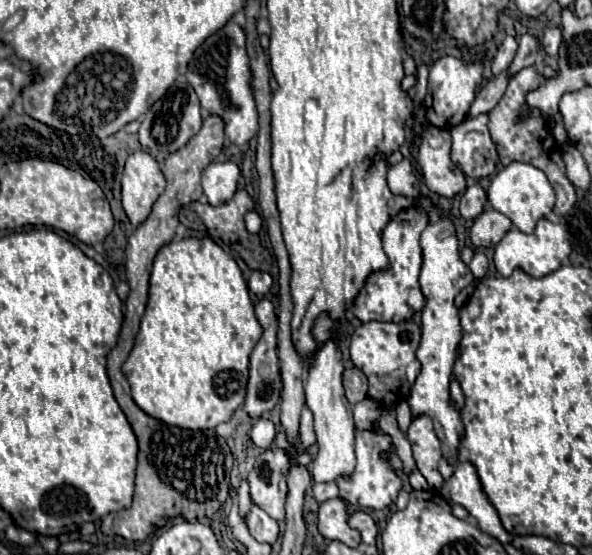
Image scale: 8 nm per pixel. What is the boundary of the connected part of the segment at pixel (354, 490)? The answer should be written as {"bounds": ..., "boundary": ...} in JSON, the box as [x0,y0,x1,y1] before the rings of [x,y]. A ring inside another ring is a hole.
{"bounds":[336,430,402,510],"boundary":[[[356,430],[356,468],[350,476],[338,476],[336,484],[340,488],[340,498],[348,500],[360,508],[382,510],[396,502],[398,492],[402,490],[400,476],[392,470],[390,458],[384,458],[382,452],[390,452],[392,438],[380,430]]]}

